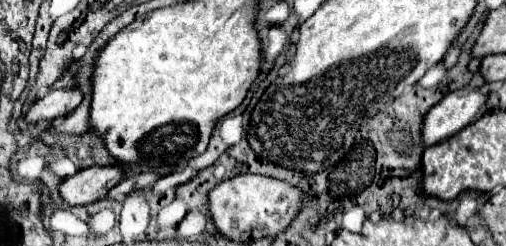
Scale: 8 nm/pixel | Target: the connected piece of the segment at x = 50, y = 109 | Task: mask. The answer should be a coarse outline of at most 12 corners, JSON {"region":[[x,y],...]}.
{"region":[[75,88],[51,90],[27,112],[27,122],[67,116],[83,96]]}

